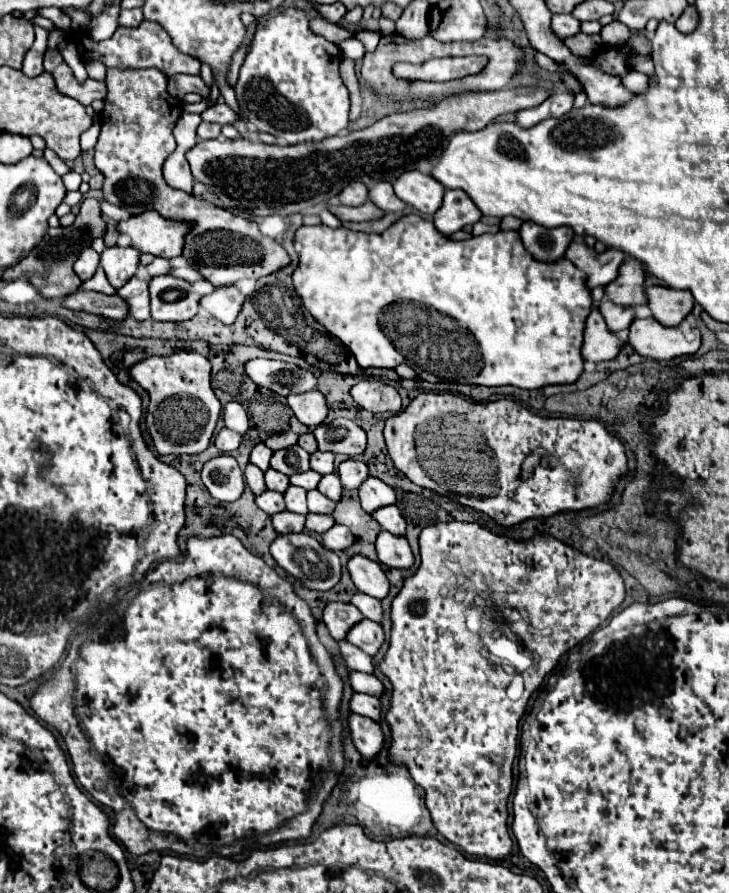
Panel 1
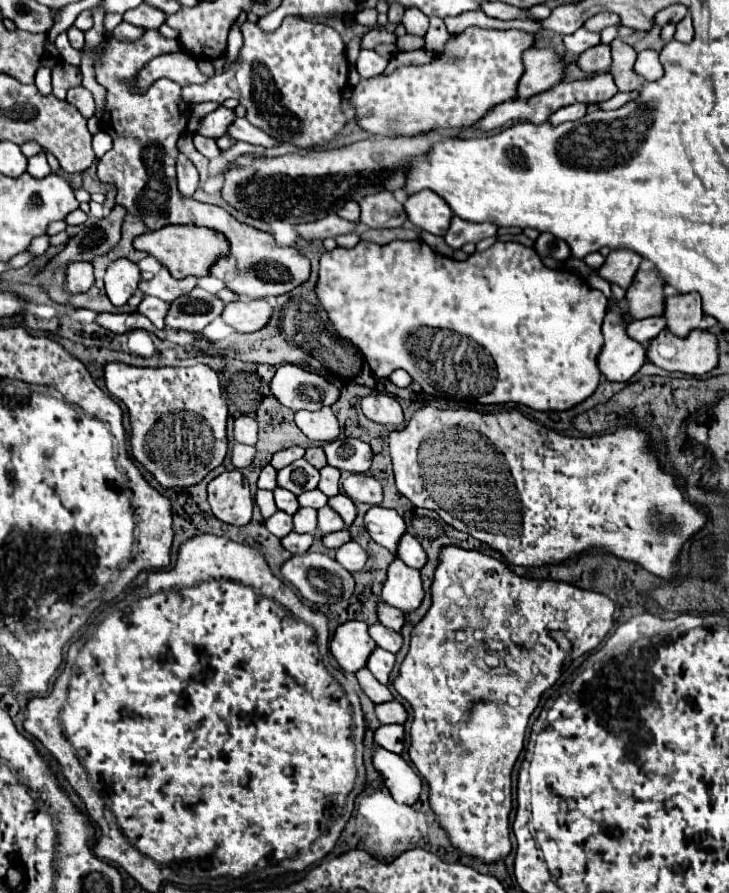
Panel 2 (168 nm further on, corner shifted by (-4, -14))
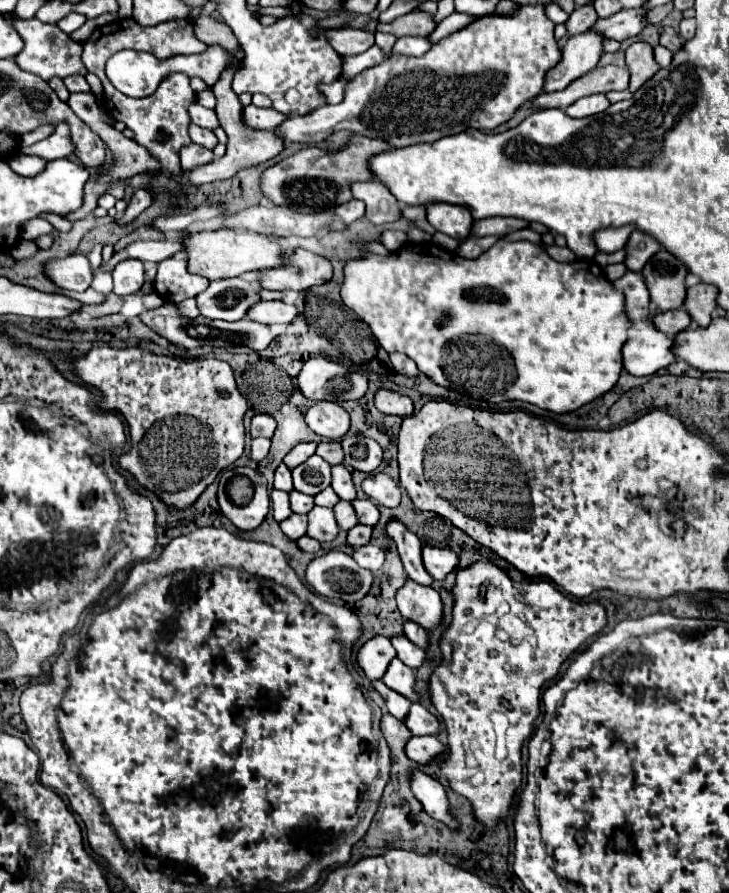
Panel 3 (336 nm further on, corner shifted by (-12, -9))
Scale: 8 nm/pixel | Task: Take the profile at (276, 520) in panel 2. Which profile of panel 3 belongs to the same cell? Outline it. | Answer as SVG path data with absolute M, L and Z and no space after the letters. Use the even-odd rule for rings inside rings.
M292 513L286 521L280 523L280 527L282 527L282 531L284 531L290 539L296 541L298 537L306 535L306 523L308 523L306 515L296 515L296 513Z

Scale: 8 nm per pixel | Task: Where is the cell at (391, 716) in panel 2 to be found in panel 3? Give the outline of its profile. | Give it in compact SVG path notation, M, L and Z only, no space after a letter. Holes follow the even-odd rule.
M412 703L404 723L414 735L436 735L440 729L438 719L432 713L428 713L420 703Z

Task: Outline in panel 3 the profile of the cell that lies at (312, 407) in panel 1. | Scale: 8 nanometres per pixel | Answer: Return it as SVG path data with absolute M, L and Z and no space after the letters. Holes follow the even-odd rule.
M330 401L314 403L306 413L306 423L316 435L322 435L334 441L344 437L350 429L350 417L346 409Z

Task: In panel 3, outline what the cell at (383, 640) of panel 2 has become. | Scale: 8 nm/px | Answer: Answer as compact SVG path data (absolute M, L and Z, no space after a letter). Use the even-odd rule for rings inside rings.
M394 635L394 637L390 637L390 643L394 645L394 649L396 649L396 657L402 661L402 663L406 663L408 667L412 667L412 669L418 669L420 665L422 665L422 661L424 661L424 657L426 657L426 653L424 653L424 649L420 649L418 645L414 645L412 641L408 641L408 637L406 635Z

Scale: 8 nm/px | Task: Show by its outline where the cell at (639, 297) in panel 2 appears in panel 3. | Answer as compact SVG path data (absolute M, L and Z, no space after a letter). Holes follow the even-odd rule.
M660 249L642 269L650 301L660 309L660 311L670 311L670 309L680 309L686 297L686 287L684 287L684 277L686 277L686 267L674 259L672 253L666 249Z

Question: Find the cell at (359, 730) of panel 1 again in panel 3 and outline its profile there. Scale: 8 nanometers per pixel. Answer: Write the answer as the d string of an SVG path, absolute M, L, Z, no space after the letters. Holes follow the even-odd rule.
M420 769L410 771L410 789L414 797L424 805L424 811L444 823L450 823L452 817L448 815L448 799L444 787L430 775Z

